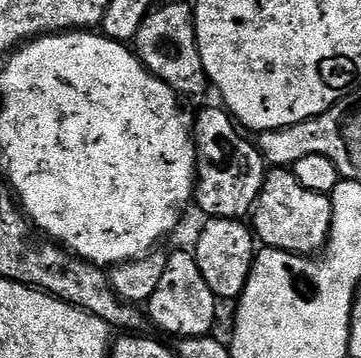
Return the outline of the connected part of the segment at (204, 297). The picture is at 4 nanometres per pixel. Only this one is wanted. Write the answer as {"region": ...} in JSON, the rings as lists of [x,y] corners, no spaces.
{"region":[[[176,250],[167,255],[166,272],[162,272],[162,280],[154,296],[146,304],[146,314],[160,330],[173,334],[176,340],[186,338],[202,338],[213,333],[212,325],[216,322],[216,293],[206,284],[206,276],[202,276],[202,268],[198,268],[195,253]]]}

